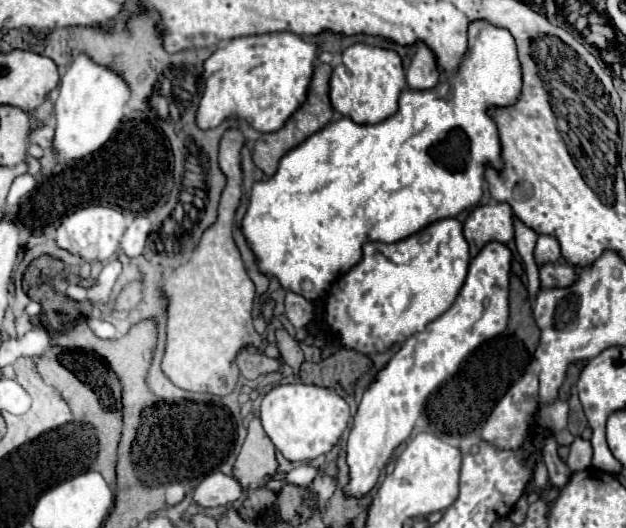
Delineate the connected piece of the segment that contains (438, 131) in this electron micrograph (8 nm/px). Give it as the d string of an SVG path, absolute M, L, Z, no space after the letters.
M471 21L469 23L469 41L467 41L467 51L463 55L463 61L459 65L457 71L453 71L449 75L447 81L437 83L433 89L425 89L425 91L417 91L417 89L405 89L399 97L399 109L395 115L387 117L381 123L375 125L359 125L349 117L341 117L337 121L331 121L329 125L325 125L321 131L313 133L307 141L303 141L299 147L291 149L279 163L279 169L273 177L269 177L267 181L259 181L253 185L251 191L251 199L249 199L249 207L247 213L243 217L243 235L247 239L247 245L251 247L251 251L257 255L259 261L259 269L263 273L275 275L279 279L279 283L287 289L293 291L301 297L305 297L307 301L319 301L323 299L323 295L327 295L329 287L341 277L345 275L353 265L357 265L357 261L361 261L361 249L363 243L369 241L383 241L383 243L395 243L401 241L417 231L421 231L423 227L427 227L433 221L439 219L447 219L447 217L457 217L461 211L475 207L483 195L483 183L485 183L485 169L493 167L497 171L501 171L503 161L501 161L501 141L499 141L499 131L495 121L489 117L489 109L499 109L499 107L509 107L513 105L513 101L517 101L517 97L521 95L521 63L517 57L517 45L513 35L503 29L503 27L495 27L489 21Z

